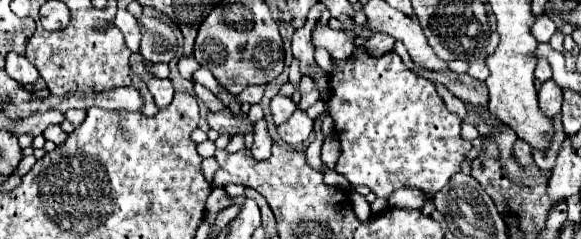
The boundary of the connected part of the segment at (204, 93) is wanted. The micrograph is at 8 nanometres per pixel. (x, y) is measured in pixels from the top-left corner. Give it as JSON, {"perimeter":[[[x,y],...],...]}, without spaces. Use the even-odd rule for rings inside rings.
{"perimeter":[[[194,85],[194,91],[196,91],[196,97],[198,97],[210,111],[220,111],[220,109],[224,109],[224,105],[216,99],[216,95],[214,95],[212,91],[208,91],[206,87]]]}

